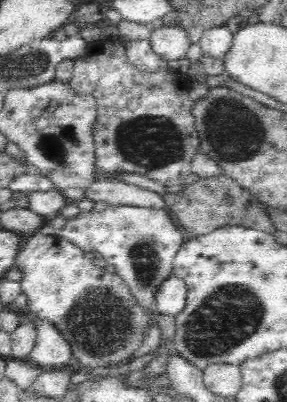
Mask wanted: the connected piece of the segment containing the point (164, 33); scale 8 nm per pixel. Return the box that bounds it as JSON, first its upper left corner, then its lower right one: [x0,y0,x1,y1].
[148,24,192,62]

